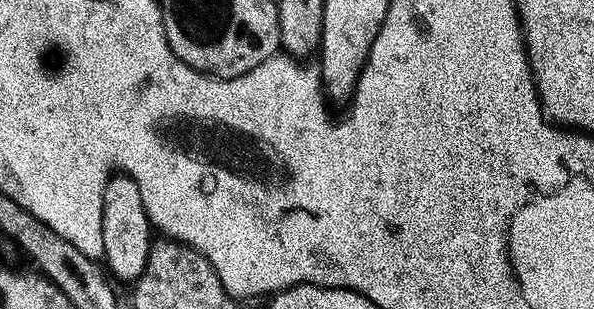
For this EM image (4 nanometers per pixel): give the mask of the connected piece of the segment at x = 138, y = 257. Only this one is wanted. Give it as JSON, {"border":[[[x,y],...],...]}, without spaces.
{"border":[[[123,174],[109,176],[104,191],[100,223],[100,250],[107,271],[117,281],[120,279],[135,282],[146,266],[146,258],[153,243],[154,229],[148,221],[146,206],[142,206],[142,194],[138,194],[138,184]]]}

